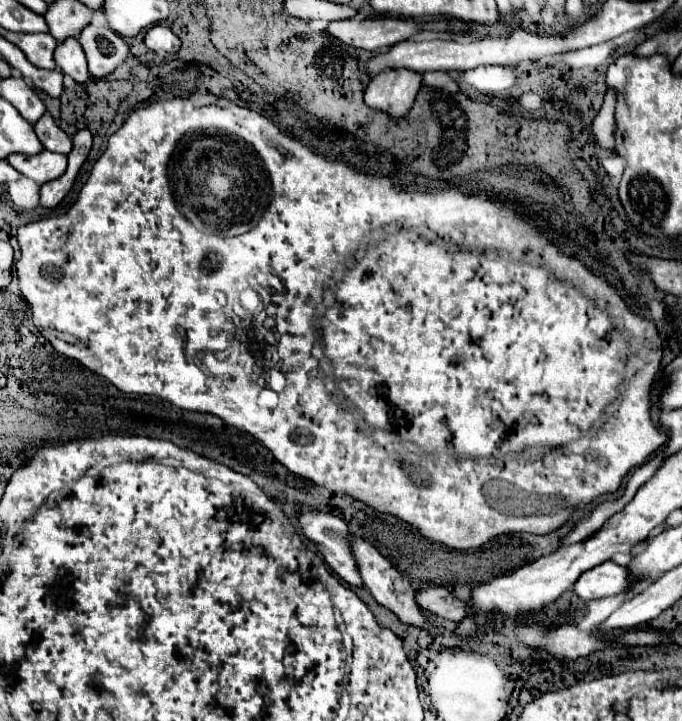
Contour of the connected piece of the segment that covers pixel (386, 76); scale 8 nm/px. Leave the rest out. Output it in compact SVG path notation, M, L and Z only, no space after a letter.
M384 70L364 90L364 102L374 110L382 110L390 114L392 118L404 118L410 112L410 106L414 104L414 98L420 90L420 82L422 82L422 76L412 70Z

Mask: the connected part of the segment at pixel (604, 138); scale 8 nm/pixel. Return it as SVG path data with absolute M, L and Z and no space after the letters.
M608 90L604 96L604 104L600 108L600 112L596 114L596 118L592 120L592 136L598 142L598 146L606 152L606 154L616 154L614 148L614 106L616 106L616 98L618 92Z

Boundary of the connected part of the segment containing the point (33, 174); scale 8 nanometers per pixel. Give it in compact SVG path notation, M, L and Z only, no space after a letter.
M42 150L38 154L10 154L8 162L26 178L32 178L36 184L44 184L64 174L66 156L54 154L50 150Z

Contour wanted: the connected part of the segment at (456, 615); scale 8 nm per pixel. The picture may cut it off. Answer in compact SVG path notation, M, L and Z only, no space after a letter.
M422 588L416 590L416 600L422 610L432 612L434 616L460 622L466 616L468 604L464 600L454 602L454 596L444 588Z

